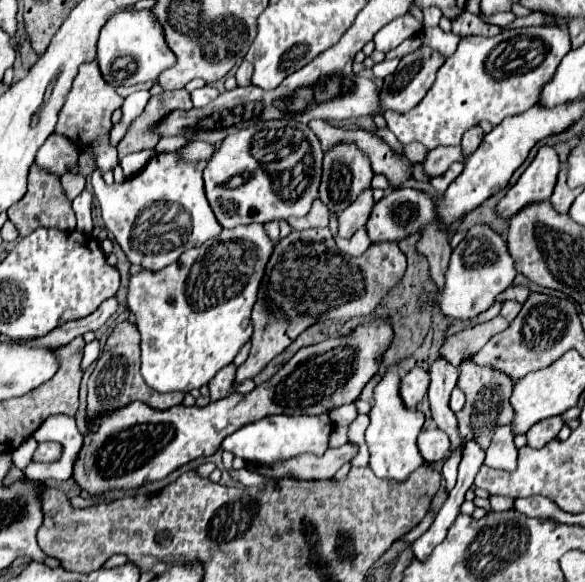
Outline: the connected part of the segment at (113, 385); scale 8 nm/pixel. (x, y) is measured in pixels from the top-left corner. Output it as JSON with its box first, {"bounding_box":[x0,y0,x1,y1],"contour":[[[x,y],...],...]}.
{"bounding_box":[88,322,184,430],"contour":[[[120,322],[104,344],[102,356],[98,358],[96,368],[88,380],[88,418],[92,418],[92,422],[90,422],[92,430],[98,430],[98,424],[94,422],[98,416],[116,412],[134,400],[144,402],[154,410],[168,410],[172,406],[182,404],[182,400],[184,400],[184,394],[180,394],[180,392],[156,394],[154,390],[148,390],[148,386],[140,374],[140,340],[138,340],[138,336],[140,336],[140,332],[136,330],[136,326],[132,326],[130,322]]]}

